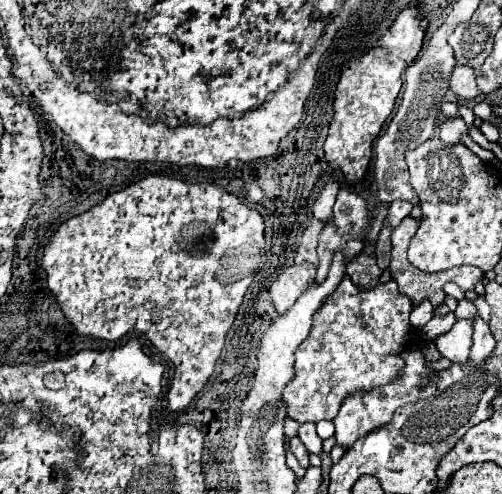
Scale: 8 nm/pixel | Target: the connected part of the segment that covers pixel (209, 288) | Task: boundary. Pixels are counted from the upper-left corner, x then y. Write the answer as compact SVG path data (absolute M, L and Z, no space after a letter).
M149 175L149 177L145 177L145 179L137 181L137 183L127 185L125 189L121 189L121 191L117 191L117 193L109 193L101 203L97 203L97 205L91 207L89 211L85 211L85 213L81 213L81 215L77 215L77 217L71 217L71 219L65 221L65 223L61 223L61 225L57 227L57 231L51 235L49 243L45 245L45 253L43 253L43 269L45 269L45 273L47 273L47 285L49 285L51 295L57 299L59 309L63 311L65 319L73 325L73 331L75 331L77 335L81 335L81 337L105 339L105 341L119 341L123 335L129 335L129 333L145 335L145 337L147 337L147 339L149 339L161 353L165 353L165 355L171 359L171 363L175 365L175 375L173 375L173 381L171 381L171 387L169 387L169 393L167 393L167 399L169 399L167 409L169 409L169 411L181 411L181 409L185 409L185 407L191 403L191 399L205 387L207 379L213 375L215 363L217 363L217 359L219 359L219 355L221 355L221 351L223 351L225 335L227 335L227 331L231 329L231 325L233 325L233 321L235 321L235 315L237 315L237 311L239 311L239 307L241 307L241 303L243 303L243 297L245 297L245 293L247 293L247 289L249 289L249 285L251 285L251 281L253 281L253 277L255 277L255 271L259 271L259 267L265 265L265 261L267 261L267 255L264 255L263 251L265 251L265 223L263 223L263 215L261 215L259 211L249 209L249 207L243 205L235 195L231 195L231 193L227 193L227 191L223 191L223 189L219 189L219 187L215 187L215 185L211 185L211 183L183 183L183 181L173 179L173 177L167 177L167 175Z

